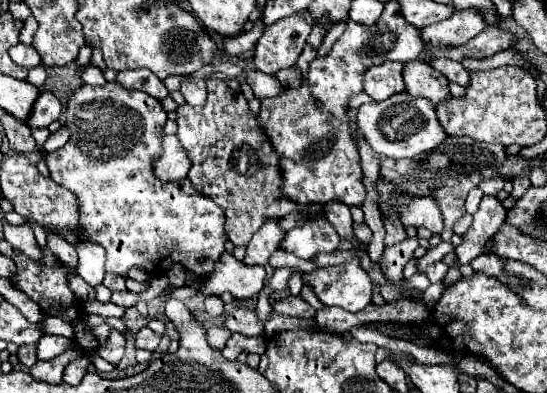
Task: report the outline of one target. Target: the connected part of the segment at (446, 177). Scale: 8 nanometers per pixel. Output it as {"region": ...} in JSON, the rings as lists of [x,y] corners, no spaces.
{"region":[[[448,136],[440,148],[420,156],[420,158],[402,158],[402,160],[392,160],[392,158],[382,158],[382,174],[396,182],[400,190],[404,190],[410,196],[432,196],[440,204],[442,216],[444,216],[444,232],[442,240],[450,242],[452,238],[452,226],[454,222],[466,214],[464,200],[470,192],[470,188],[478,186],[486,178],[494,178],[498,174],[508,176],[514,180],[522,170],[530,168],[528,160],[518,160],[516,156],[506,156],[502,144],[484,144],[476,142],[468,136]]]}

